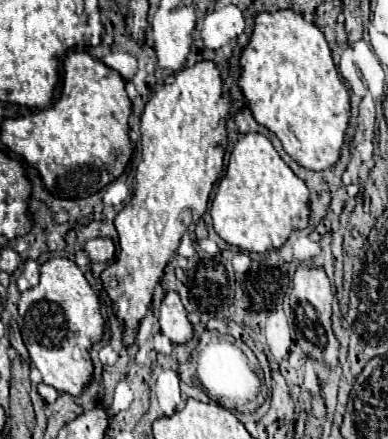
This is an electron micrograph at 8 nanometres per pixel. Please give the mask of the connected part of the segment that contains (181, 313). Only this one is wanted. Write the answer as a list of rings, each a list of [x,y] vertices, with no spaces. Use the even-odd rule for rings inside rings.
[[[169,291],[159,309],[161,333],[171,339],[171,343],[187,343],[193,337],[193,327],[187,319],[187,311],[175,291]]]

